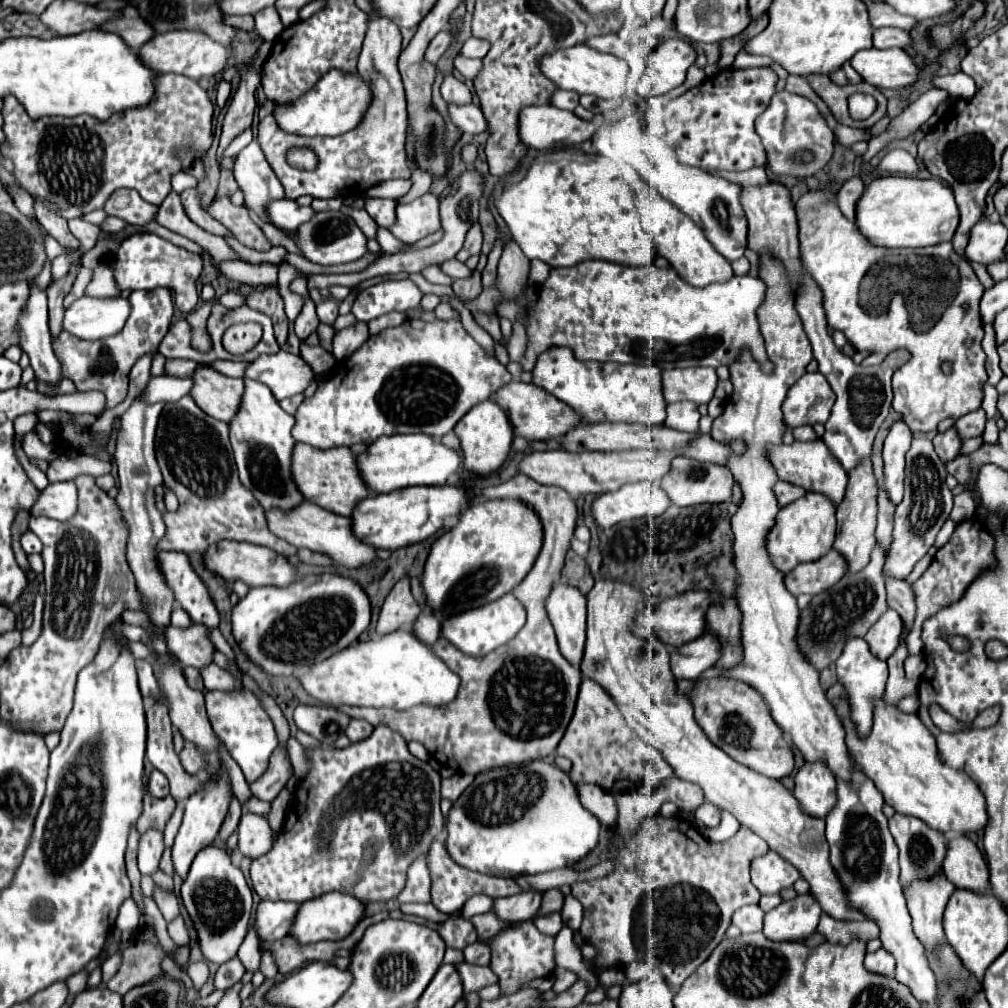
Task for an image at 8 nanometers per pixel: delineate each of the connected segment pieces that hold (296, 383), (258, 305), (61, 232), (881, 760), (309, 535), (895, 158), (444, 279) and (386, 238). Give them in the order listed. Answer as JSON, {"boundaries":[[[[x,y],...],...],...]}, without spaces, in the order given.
{"boundaries":[[[[280,350],[278,354],[260,354],[248,364],[244,378],[266,384],[276,400],[284,400],[304,392],[312,382],[314,372],[300,356]]],[[[268,286],[264,290],[250,292],[246,296],[246,306],[260,310],[260,312],[264,312],[272,318],[276,340],[282,346],[286,342],[286,336],[288,336],[288,320],[286,320],[286,314],[284,314],[284,300],[280,296],[278,286]]],[[[34,202],[34,208],[36,208],[36,216],[40,220],[40,224],[46,228],[46,232],[58,240],[58,244],[62,244],[66,248],[66,254],[74,254],[80,250],[80,242],[70,234],[68,230],[68,224],[64,218],[60,218],[58,214],[50,212],[46,206],[42,206],[40,202]]],[[[846,696],[836,698],[832,706],[846,730],[846,746],[852,760],[868,778],[872,778],[888,806],[900,814],[924,820],[946,836],[976,832],[986,826],[986,804],[982,792],[974,782],[970,782],[970,778],[966,778],[966,774],[940,762],[936,740],[930,730],[922,726],[922,720],[916,714],[902,712],[896,704],[878,698],[874,700],[872,730],[866,738],[858,738],[856,730],[852,730],[852,722],[848,722],[850,704],[846,702]]],[[[306,502],[294,510],[290,510],[290,514],[282,512],[282,510],[270,510],[270,512],[266,512],[266,520],[268,520],[270,530],[274,534],[278,534],[280,538],[284,538],[286,542],[294,544],[296,548],[308,548],[312,552],[322,552],[344,568],[362,568],[362,566],[372,564],[374,560],[378,560],[376,548],[356,538],[352,518],[334,514],[312,502]]],[[[892,150],[883,156],[876,169],[880,171],[902,172],[908,175],[913,175],[918,171],[919,166],[916,159],[907,151]]],[[[430,266],[430,268],[426,268],[422,274],[424,274],[424,278],[426,278],[428,282],[432,282],[432,284],[444,284],[444,286],[452,286],[452,282],[454,282],[450,276],[442,274],[438,266]]],[[[378,228],[376,230],[376,240],[378,240],[378,244],[380,244],[380,248],[384,250],[384,252],[398,252],[398,250],[402,250],[406,244],[404,242],[400,242],[398,238],[394,238],[388,230],[384,230],[384,228]]]]}

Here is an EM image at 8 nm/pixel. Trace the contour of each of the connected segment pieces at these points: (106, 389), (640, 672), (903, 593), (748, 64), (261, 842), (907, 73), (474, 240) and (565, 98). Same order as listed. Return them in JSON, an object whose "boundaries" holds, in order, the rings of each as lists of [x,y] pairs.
{"boundaries":[[[[156,288],[156,290],[138,290],[134,292],[130,298],[130,316],[126,320],[126,326],[110,336],[110,338],[102,338],[102,340],[78,340],[76,336],[68,334],[68,332],[60,332],[54,340],[52,340],[52,348],[54,354],[62,366],[62,376],[72,380],[78,392],[90,392],[90,390],[98,390],[106,396],[106,410],[118,406],[120,402],[126,400],[128,396],[128,374],[132,370],[132,366],[136,364],[136,360],[148,352],[156,352],[162,338],[166,336],[168,328],[170,328],[170,320],[174,314],[174,302],[172,302],[172,294],[166,288]]],[[[602,578],[602,580],[596,580],[594,588],[586,594],[586,598],[588,598],[588,636],[586,636],[584,658],[580,664],[582,676],[596,680],[602,688],[606,688],[606,692],[610,692],[610,696],[618,702],[618,708],[622,710],[628,726],[644,742],[648,742],[650,746],[660,750],[660,754],[674,768],[674,772],[680,780],[698,784],[704,790],[706,800],[710,800],[716,806],[720,806],[722,810],[728,810],[730,814],[734,814],[740,824],[744,824],[746,828],[754,830],[754,834],[764,838],[768,842],[770,850],[778,852],[784,860],[788,860],[802,874],[802,878],[810,884],[810,894],[814,894],[814,898],[818,900],[818,904],[822,906],[822,910],[826,914],[830,914],[832,918],[838,918],[838,920],[866,920],[866,916],[862,916],[860,912],[854,912],[846,906],[846,892],[842,890],[842,884],[838,882],[838,878],[828,862],[828,842],[824,838],[824,820],[808,818],[806,814],[802,814],[798,800],[778,780],[766,778],[766,776],[734,762],[718,746],[714,746],[706,738],[702,728],[694,722],[694,708],[690,706],[690,696],[686,692],[678,690],[678,680],[670,672],[668,646],[660,638],[642,638],[642,636],[632,632],[632,622],[636,620],[640,610],[644,610],[646,606],[652,604],[650,598],[646,596],[646,592],[628,584],[628,582],[614,582],[610,578]]],[[[892,580],[892,582],[886,582],[886,590],[888,590],[888,606],[900,614],[908,632],[908,628],[914,624],[914,618],[916,618],[912,584]]],[[[740,50],[734,58],[734,68],[752,68],[752,66],[768,66],[772,60],[770,58],[758,58],[758,56],[752,56],[744,50]]],[[[250,812],[242,814],[238,824],[238,850],[252,860],[272,850],[272,830],[266,818]]],[[[902,48],[860,50],[850,60],[852,68],[876,88],[902,88],[916,80],[918,68]]],[[[478,222],[470,228],[468,236],[466,236],[466,242],[464,242],[464,248],[456,254],[456,260],[460,262],[466,262],[470,256],[474,254],[480,254],[480,246],[482,246],[482,232],[480,232],[480,226]]],[[[556,90],[550,96],[550,104],[562,110],[574,110],[578,106],[578,94],[576,92],[568,92],[568,90]]]]}

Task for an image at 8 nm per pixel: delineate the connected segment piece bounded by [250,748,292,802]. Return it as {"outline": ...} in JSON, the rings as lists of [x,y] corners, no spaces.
{"outline":[[[276,748],[270,758],[268,770],[256,782],[250,784],[250,790],[258,800],[272,802],[278,796],[278,792],[286,786],[290,776],[292,776],[292,770],[290,770],[288,756],[286,756],[286,752]]]}

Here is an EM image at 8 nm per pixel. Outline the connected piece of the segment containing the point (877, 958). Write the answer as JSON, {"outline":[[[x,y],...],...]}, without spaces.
{"outline":[[[880,948],[880,950],[872,952],[872,954],[866,954],[864,966],[866,966],[866,970],[870,970],[874,974],[894,976],[894,958],[884,948]]]}

